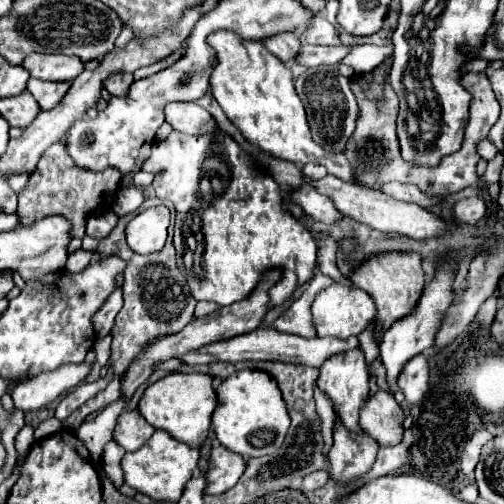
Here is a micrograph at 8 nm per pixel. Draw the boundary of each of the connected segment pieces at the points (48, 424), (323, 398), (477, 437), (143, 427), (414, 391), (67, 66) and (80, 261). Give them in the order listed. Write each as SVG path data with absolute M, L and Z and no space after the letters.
M50 418L50 420L44 420L36 430L34 430L34 438L36 440L40 440L40 438L46 438L46 436L52 436L52 434L56 434L56 432L60 432L62 430L62 424L60 424L60 420L56 420L56 418Z
M316 386L316 392L314 392L314 398L316 398L316 410L322 418L322 436L324 436L324 452L330 450L330 444L332 444L332 424L334 424L334 408L330 404L330 398Z
M480 430L478 434L474 434L474 438L466 444L466 448L464 448L464 452L462 452L462 464L460 464L460 468L462 468L462 472L466 474L466 476L470 476L472 472L474 472L474 468L476 468L476 464L478 464L478 456L480 456L480 448L482 448L482 444L486 444L486 440L490 440L490 434L486 432L486 430Z
M138 410L122 412L114 428L114 440L126 452L134 452L136 448L140 448L152 434L154 434L154 428L140 416Z
M424 354L414 356L414 360L408 360L406 368L402 368L398 376L398 388L404 392L410 404L422 400L428 390L428 360Z
M30 54L24 60L24 68L40 80L72 82L84 70L84 62L66 54Z
M76 250L74 254L68 256L68 262L66 262L66 270L70 270L70 274L78 274L82 272L90 262L92 262L92 252L86 252L86 250Z

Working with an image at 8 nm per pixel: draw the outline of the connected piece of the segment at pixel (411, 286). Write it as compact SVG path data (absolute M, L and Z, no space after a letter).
M380 252L372 254L368 260L364 260L358 268L354 268L348 276L358 288L362 288L366 294L372 296L376 310L378 310L378 326L376 334L382 334L390 328L390 324L406 314L410 314L422 294L422 288L426 284L422 260L416 252Z

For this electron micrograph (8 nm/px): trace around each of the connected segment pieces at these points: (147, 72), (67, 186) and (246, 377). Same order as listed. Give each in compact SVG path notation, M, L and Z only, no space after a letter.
M187 39L182 43L182 46L178 50L176 50L173 54L168 56L166 59L164 59L158 63L155 63L153 65L142 67L142 68L136 70L133 73L134 79L139 80L139 79L146 78L148 76L151 76L151 75L167 68L168 66L171 66L174 62L176 62L178 59L180 59L180 57L182 56L182 54L184 53L185 49L186 49L186 47L187 47Z
M60 142L52 144L42 154L36 170L30 176L28 186L18 194L18 218L20 218L18 226L30 226L34 224L34 220L42 220L46 216L62 216L72 224L70 236L84 238L86 220L90 218L92 212L112 206L114 202L112 196L116 196L120 180L122 174L114 168L108 168L104 172L86 172L78 168L70 160L66 148Z
M240 370L228 376L216 390L218 406L212 414L212 430L216 438L232 452L246 458L276 452L288 432L290 416L276 380L262 370Z

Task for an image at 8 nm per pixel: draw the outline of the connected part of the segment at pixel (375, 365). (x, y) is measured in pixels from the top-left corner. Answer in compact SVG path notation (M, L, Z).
M379 356L368 366L369 376L375 376L377 385L380 389L387 390L388 385L386 383L386 369L380 361Z

